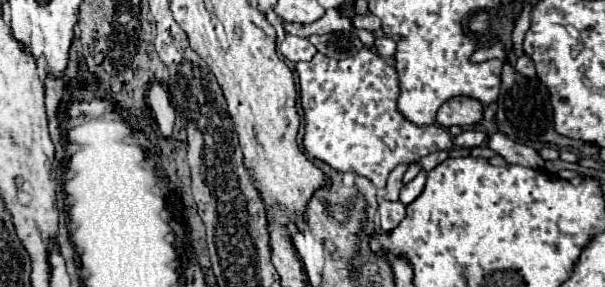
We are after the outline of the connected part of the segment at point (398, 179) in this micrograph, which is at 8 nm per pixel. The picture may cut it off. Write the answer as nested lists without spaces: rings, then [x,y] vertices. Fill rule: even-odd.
[[[403,163],[403,165],[397,165],[395,169],[393,169],[393,173],[389,175],[389,179],[387,179],[387,195],[385,195],[385,199],[389,199],[389,201],[397,201],[399,199],[399,191],[401,191],[401,187],[403,187],[403,175],[405,175],[405,171],[407,171],[407,165]]]

